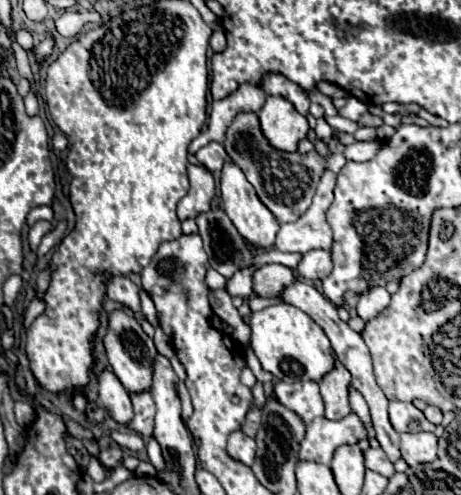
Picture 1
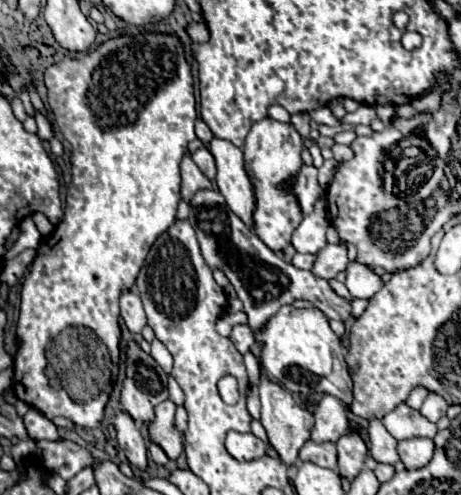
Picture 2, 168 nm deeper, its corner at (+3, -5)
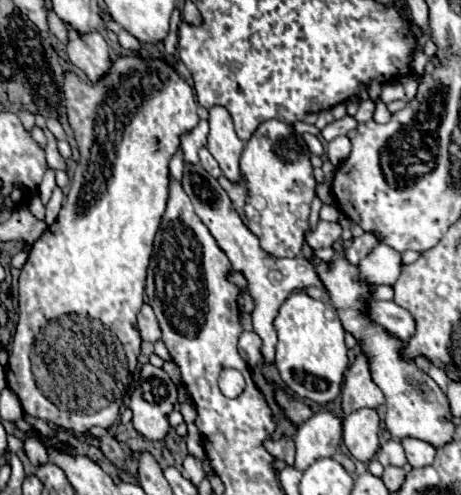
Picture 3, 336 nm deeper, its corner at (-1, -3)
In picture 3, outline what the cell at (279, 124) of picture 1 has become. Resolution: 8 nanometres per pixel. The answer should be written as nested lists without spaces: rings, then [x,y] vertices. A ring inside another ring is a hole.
[[[267,120],[257,128],[257,132],[247,140],[245,150],[241,154],[241,176],[247,188],[247,202],[243,206],[243,220],[247,228],[261,240],[261,248],[265,248],[271,256],[277,258],[295,258],[301,254],[305,232],[309,230],[309,208],[315,194],[315,178],[313,166],[309,162],[309,150],[303,138],[281,120]]]

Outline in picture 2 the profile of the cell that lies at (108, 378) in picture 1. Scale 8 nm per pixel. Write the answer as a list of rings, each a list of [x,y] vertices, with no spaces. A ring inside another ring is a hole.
[[[117,412],[115,414],[115,428],[117,428],[117,442],[121,446],[121,450],[125,452],[127,460],[139,468],[139,470],[147,470],[147,446],[145,440],[137,428],[137,424],[133,422],[133,418],[129,418],[129,414]]]

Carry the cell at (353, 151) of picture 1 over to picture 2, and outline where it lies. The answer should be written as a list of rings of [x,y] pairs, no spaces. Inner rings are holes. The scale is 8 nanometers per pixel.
[[[333,144],[331,152],[333,152],[333,158],[337,162],[347,162],[353,158],[353,150],[349,146],[343,146],[343,144]]]

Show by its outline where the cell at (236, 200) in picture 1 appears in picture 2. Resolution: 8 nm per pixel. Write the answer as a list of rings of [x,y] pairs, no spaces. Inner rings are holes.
[[[215,138],[209,142],[209,152],[217,164],[217,188],[225,196],[229,208],[249,226],[253,228],[253,210],[255,210],[255,196],[253,184],[247,176],[243,152],[231,144],[229,140]]]

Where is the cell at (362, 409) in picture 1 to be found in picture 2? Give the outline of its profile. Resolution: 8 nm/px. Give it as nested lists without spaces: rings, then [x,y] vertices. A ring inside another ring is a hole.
[[[287,304],[265,324],[257,338],[263,342],[261,360],[267,372],[283,388],[303,396],[331,394],[345,404],[351,404],[353,382],[347,372],[345,348],[331,330],[329,318],[319,308],[295,308]]]

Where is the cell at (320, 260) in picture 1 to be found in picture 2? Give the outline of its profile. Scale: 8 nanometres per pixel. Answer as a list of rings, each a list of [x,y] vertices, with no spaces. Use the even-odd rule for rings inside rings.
[[[327,244],[313,264],[313,272],[325,280],[335,278],[339,272],[343,272],[349,264],[347,258],[347,246],[343,244]]]

